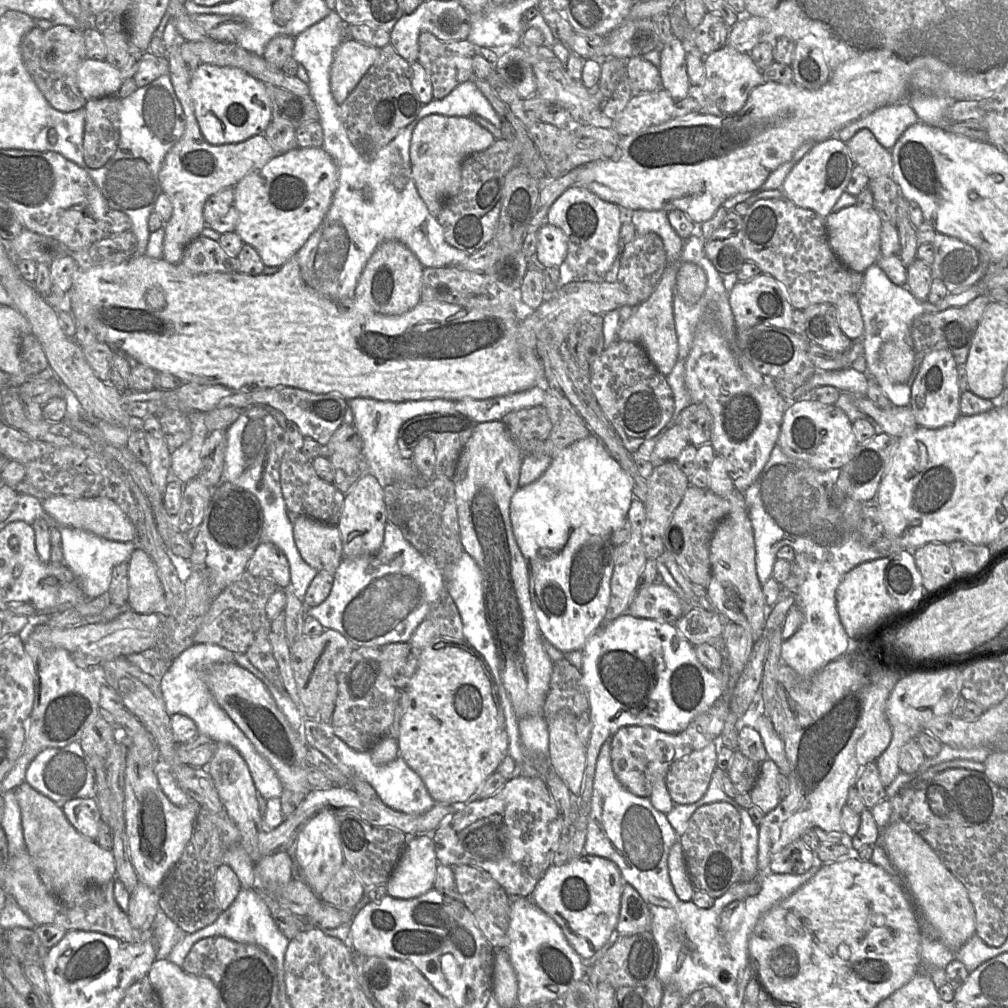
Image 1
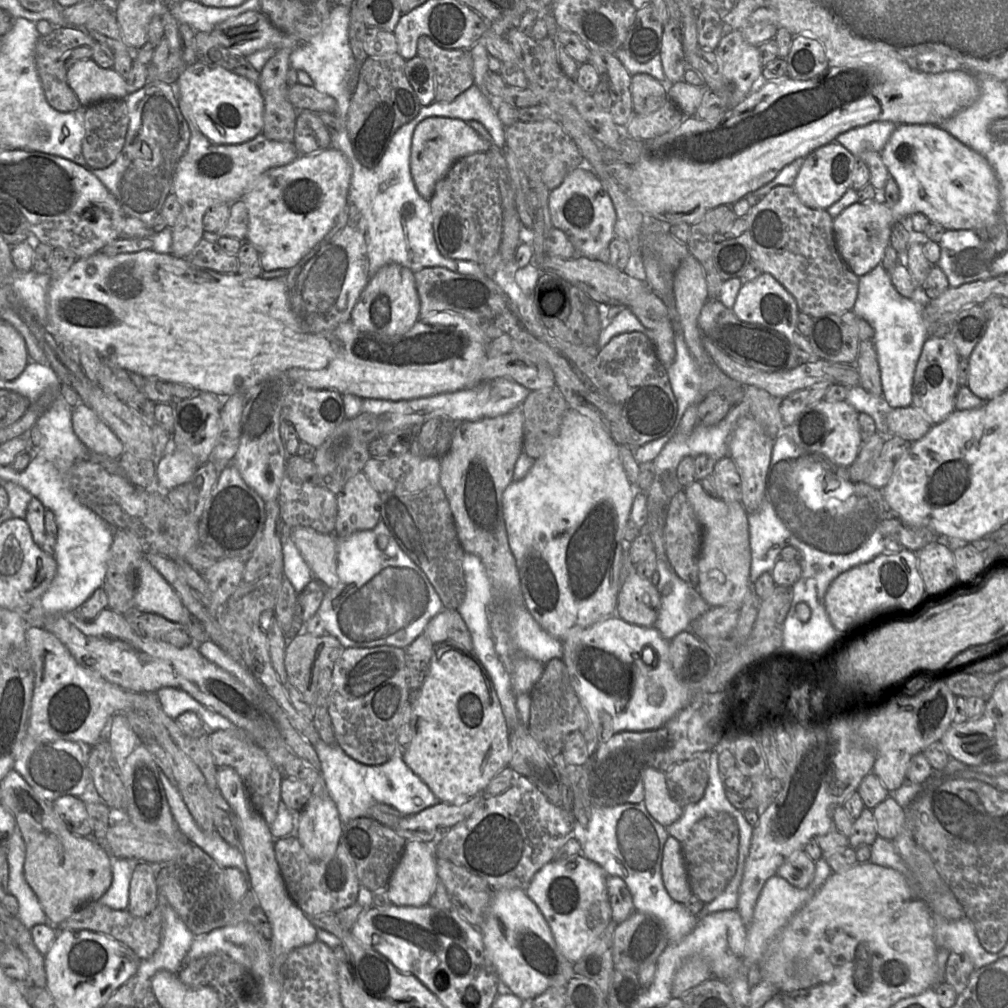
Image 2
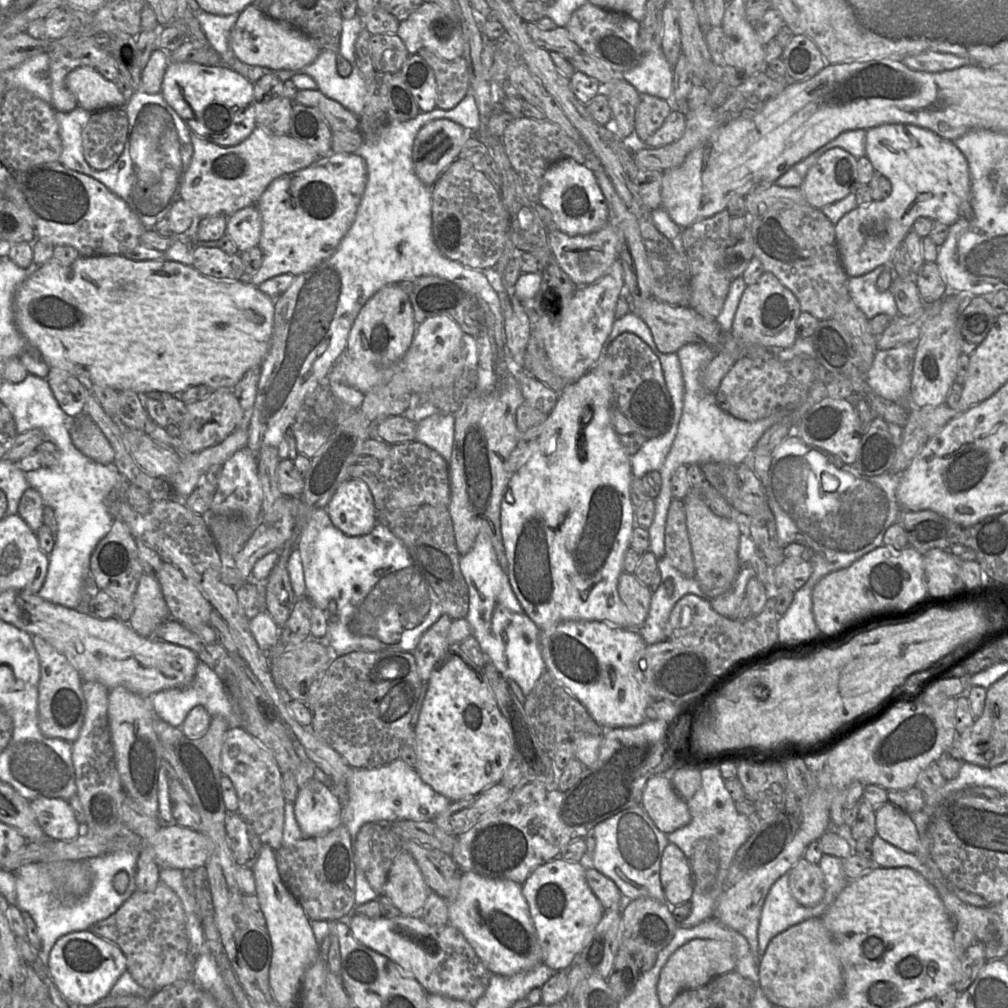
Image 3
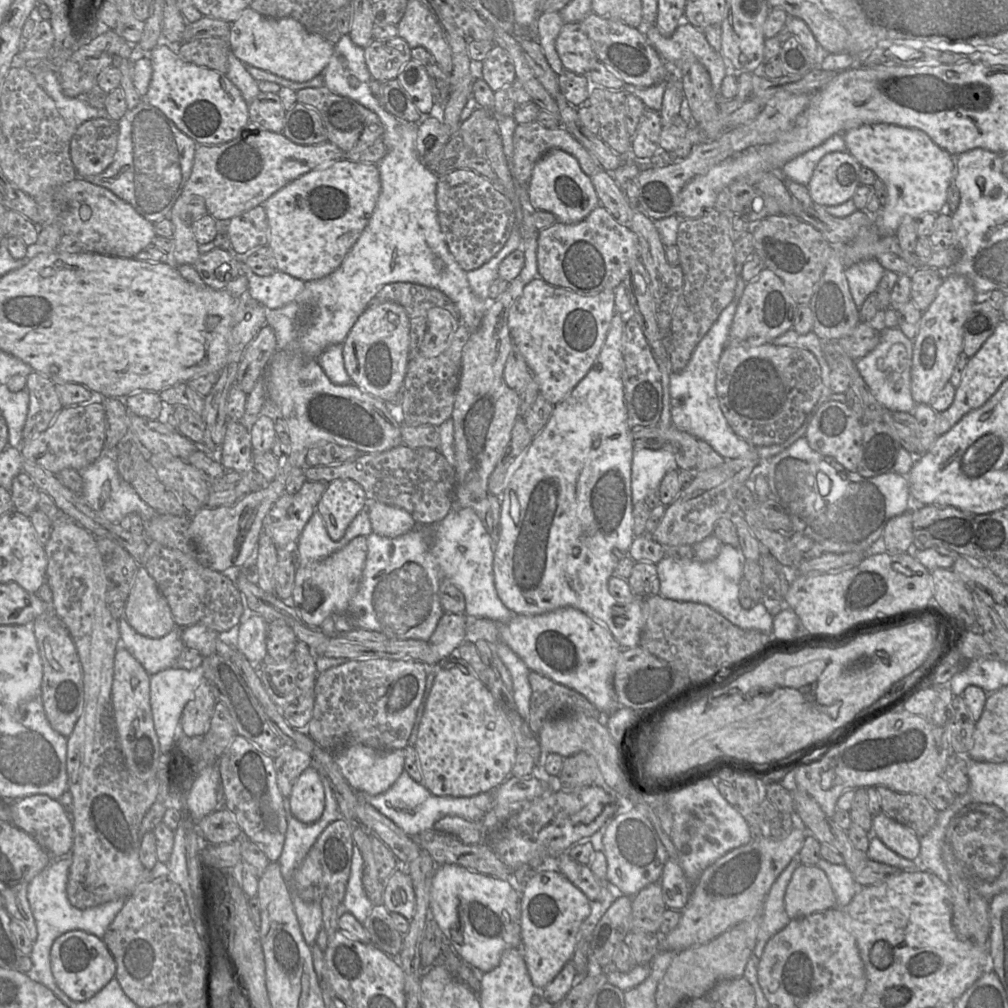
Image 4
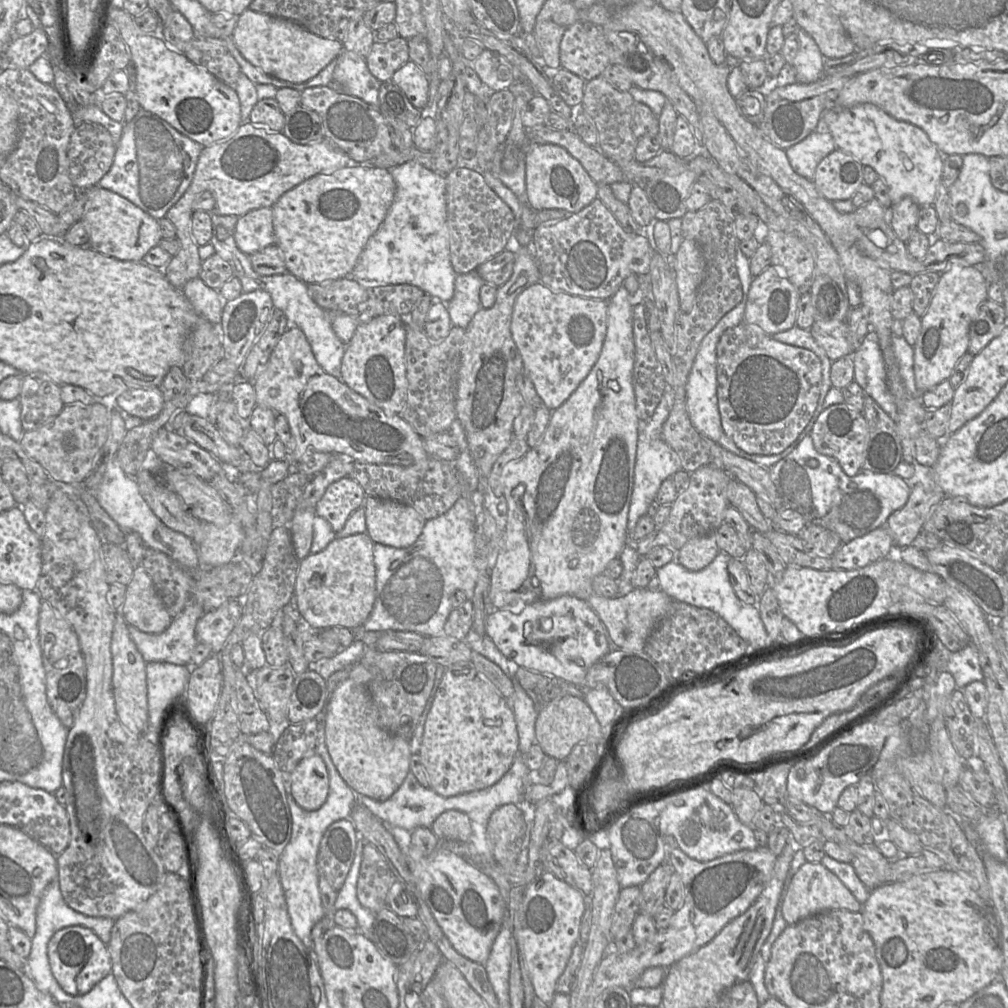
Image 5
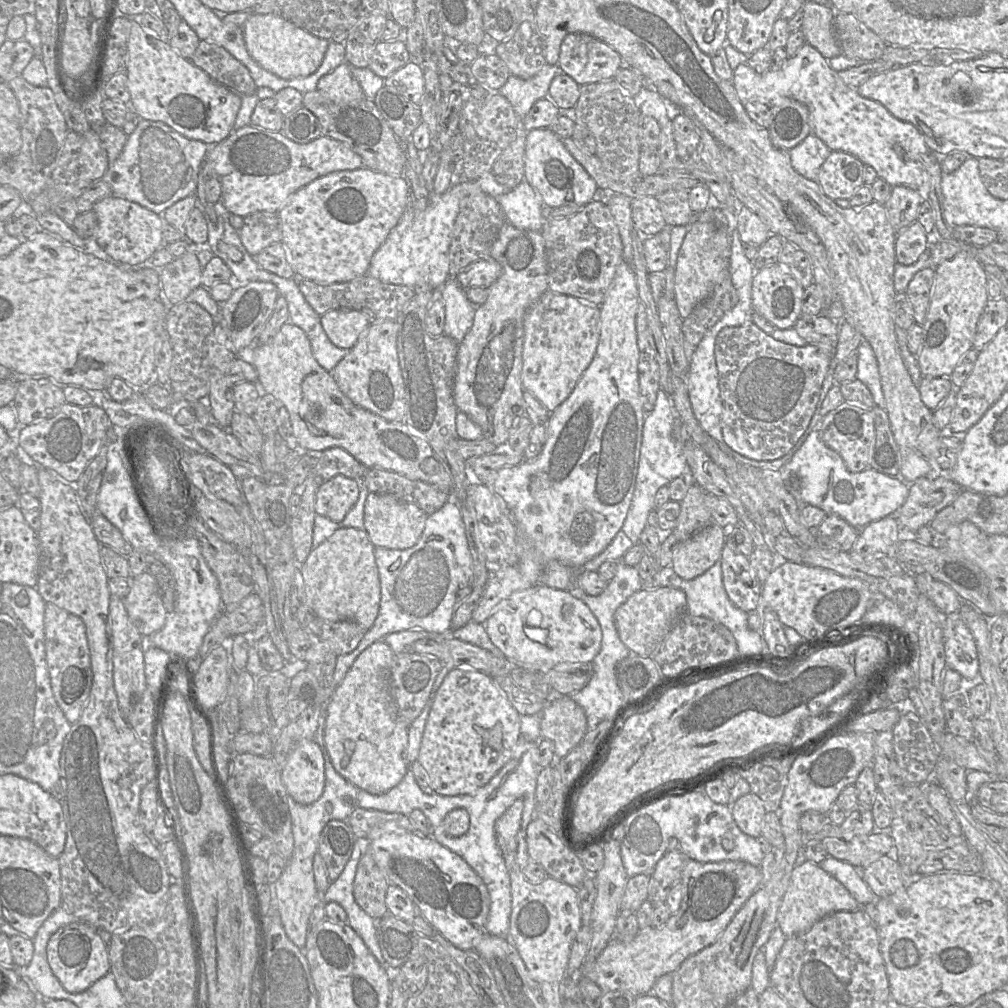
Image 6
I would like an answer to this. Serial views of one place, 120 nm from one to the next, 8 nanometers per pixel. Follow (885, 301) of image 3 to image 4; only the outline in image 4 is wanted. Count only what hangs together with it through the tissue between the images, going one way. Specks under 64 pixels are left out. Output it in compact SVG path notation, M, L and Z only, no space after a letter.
M875 258L864 259L846 267L845 276L857 308L876 290L884 273L885 269Z

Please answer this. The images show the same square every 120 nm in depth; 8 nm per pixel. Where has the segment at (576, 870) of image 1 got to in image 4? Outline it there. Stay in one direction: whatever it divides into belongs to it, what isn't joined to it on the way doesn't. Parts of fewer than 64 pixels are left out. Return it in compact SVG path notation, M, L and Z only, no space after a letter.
M558 870L538 872L526 883L521 894L522 952L539 991L572 960L580 926L591 911L591 901Z

